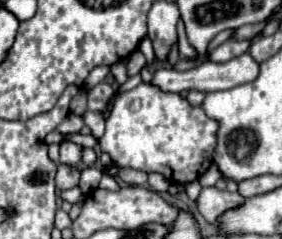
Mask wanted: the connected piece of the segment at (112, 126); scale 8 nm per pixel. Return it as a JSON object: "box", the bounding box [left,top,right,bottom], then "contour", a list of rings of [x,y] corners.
{"box":[99,82,215,184],"contour":[[[141,82],[137,88],[121,92],[115,100],[99,146],[119,166],[143,170],[147,174],[159,172],[169,182],[187,184],[209,168],[215,150],[215,132],[215,120],[203,116],[201,106],[193,108],[179,94],[159,92],[159,88]]]}

